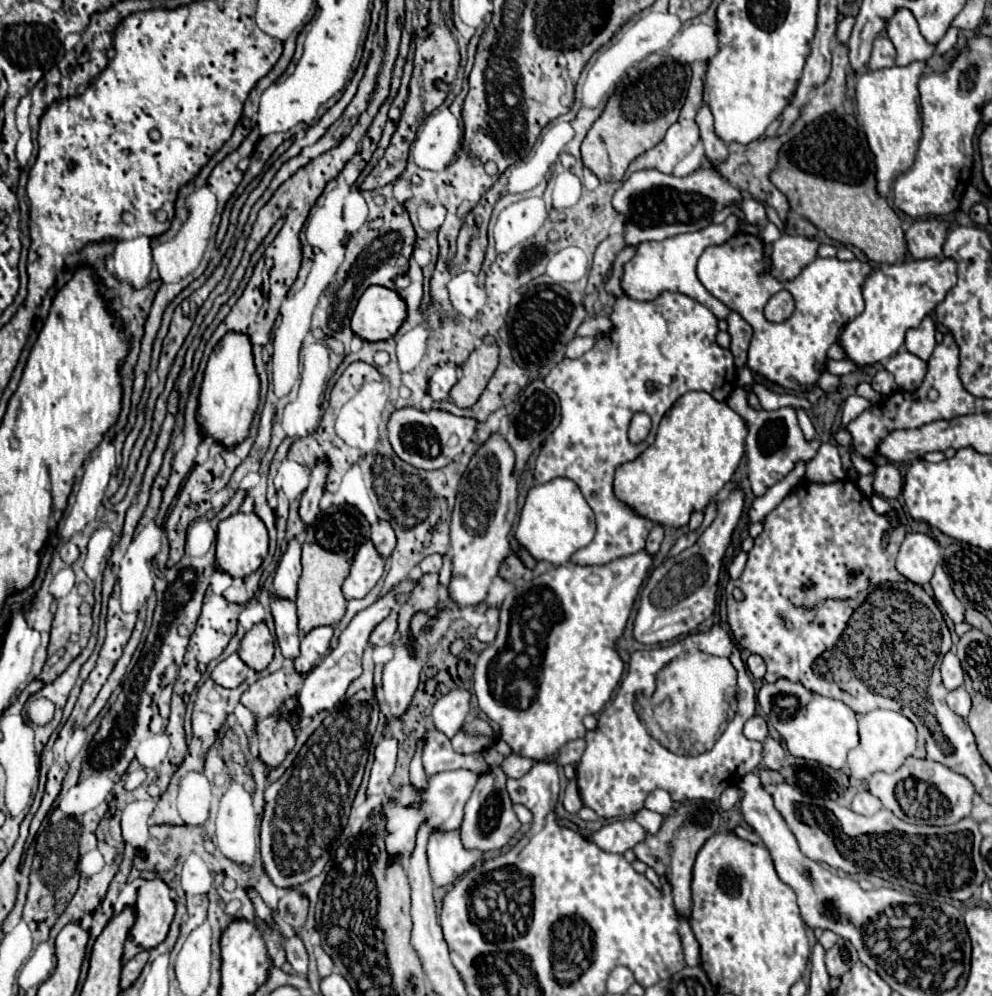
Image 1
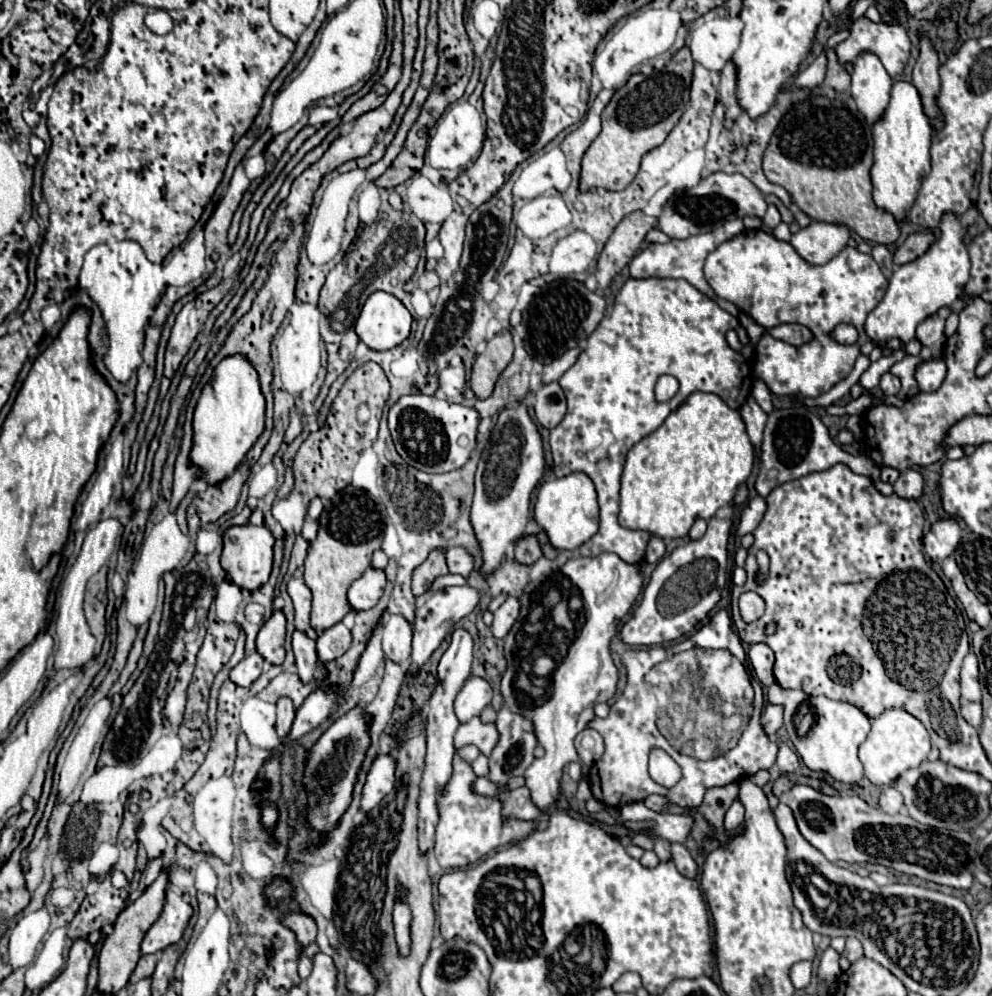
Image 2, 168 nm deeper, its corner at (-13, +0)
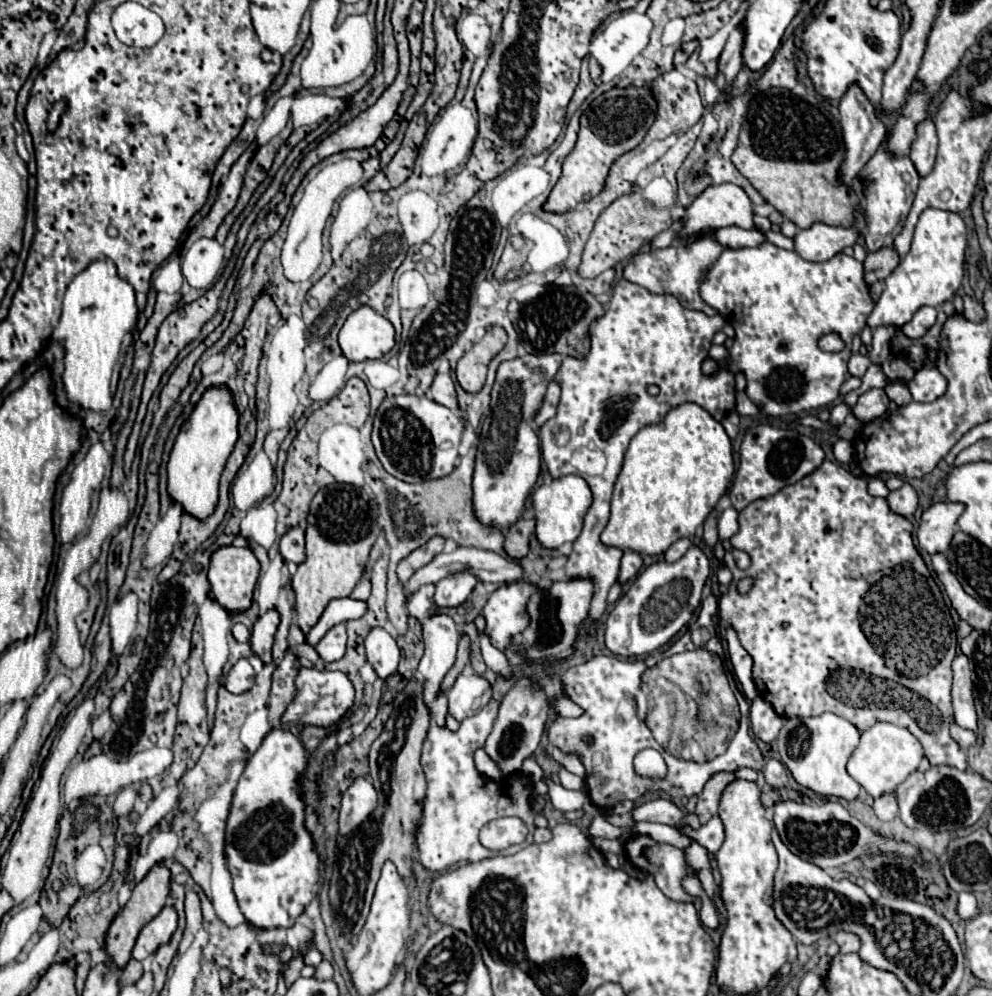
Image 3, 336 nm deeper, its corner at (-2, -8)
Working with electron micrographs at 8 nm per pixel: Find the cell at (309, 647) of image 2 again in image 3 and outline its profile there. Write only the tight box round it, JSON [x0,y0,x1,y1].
[282,667,354,727]

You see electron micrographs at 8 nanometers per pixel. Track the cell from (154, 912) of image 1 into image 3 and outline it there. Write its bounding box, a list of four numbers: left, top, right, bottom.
[132,905,178,961]

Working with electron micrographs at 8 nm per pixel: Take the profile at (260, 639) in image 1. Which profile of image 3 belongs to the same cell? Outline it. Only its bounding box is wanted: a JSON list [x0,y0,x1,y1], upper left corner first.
[250,609,280,665]

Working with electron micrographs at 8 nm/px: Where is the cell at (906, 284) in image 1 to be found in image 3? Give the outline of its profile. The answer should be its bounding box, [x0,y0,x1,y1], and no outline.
[866,209,966,329]

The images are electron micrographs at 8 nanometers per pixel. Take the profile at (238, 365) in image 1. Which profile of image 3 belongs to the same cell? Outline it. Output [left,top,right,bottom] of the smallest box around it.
[168,385,240,517]

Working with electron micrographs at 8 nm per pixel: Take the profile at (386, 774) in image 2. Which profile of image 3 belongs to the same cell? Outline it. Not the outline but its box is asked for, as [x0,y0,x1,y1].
[340,777,378,835]

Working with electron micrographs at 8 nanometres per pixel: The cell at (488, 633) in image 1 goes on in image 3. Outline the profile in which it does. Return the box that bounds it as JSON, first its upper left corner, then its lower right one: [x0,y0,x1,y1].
[484,581,534,651]

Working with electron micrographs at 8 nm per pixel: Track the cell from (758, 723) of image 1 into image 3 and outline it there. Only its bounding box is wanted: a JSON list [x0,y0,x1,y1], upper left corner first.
[750,697,782,743]

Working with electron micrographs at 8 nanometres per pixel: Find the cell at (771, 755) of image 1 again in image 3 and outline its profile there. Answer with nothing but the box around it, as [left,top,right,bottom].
[764,759,788,789]

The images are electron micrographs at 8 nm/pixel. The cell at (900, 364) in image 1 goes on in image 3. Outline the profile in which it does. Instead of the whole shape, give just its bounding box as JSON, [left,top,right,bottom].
[908,367,946,401]

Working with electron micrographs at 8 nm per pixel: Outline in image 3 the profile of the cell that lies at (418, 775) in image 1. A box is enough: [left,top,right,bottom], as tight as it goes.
[408,585,460,727]

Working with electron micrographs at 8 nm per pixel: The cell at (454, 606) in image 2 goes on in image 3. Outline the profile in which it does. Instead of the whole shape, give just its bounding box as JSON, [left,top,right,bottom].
[434,573,476,609]

